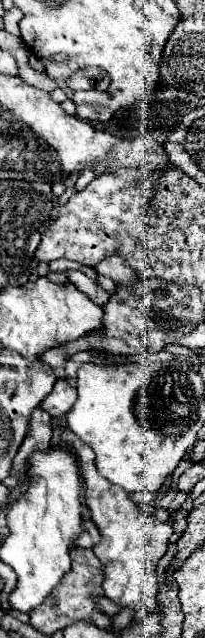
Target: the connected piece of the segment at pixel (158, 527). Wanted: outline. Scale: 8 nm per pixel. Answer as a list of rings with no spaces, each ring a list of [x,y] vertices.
[[[68,429],[64,431],[64,441],[68,441],[74,453],[80,457],[80,475],[84,479],[84,501],[90,509],[90,517],[100,531],[100,543],[92,547],[94,555],[102,563],[104,581],[102,589],[108,599],[112,599],[122,609],[132,609],[142,615],[152,615],[158,607],[156,593],[158,593],[158,579],[156,579],[156,565],[164,557],[168,549],[168,539],[174,533],[173,523],[160,523],[154,517],[142,513],[138,505],[128,497],[122,487],[112,485],[104,479],[94,465],[94,451],[84,445],[74,433]]]

